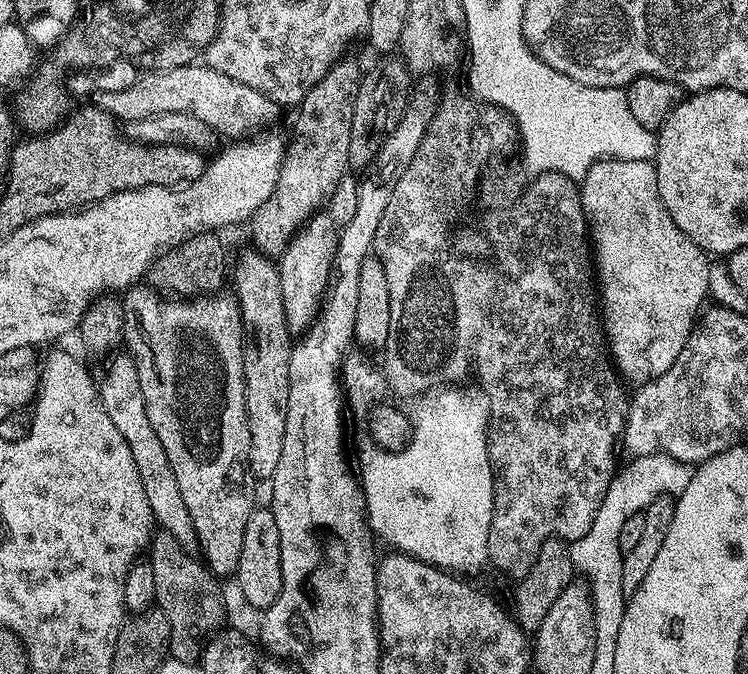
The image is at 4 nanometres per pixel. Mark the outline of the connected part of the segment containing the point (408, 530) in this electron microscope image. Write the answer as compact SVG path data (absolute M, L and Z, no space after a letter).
M448 386L435 394L429 395L423 401L420 413L414 416L412 438L400 452L386 452L372 450L372 453L364 460L364 465L358 468L358 479L364 486L364 506L368 509L368 522L373 529L380 528L380 532L393 544L393 549L401 553L415 556L423 560L425 564L437 566L452 566L460 562L472 562L483 557L488 550L488 521L490 519L490 489L492 487L492 463L488 460L488 399L479 387L464 388L468 386Z

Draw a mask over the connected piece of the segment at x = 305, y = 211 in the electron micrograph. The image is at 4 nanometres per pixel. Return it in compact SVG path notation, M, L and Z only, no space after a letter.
M341 62L301 98L295 109L292 141L287 141L284 161L278 170L274 192L255 212L250 221L255 251L269 258L279 258L288 244L303 228L304 223L327 205L335 188L346 176L350 154L350 122L352 102L356 98L356 85L360 83L362 68Z

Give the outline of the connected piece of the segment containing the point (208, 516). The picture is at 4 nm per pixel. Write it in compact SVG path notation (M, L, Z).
M133 286L123 293L124 334L127 337L126 348L138 370L138 382L142 382L142 398L146 402L146 414L150 418L150 426L154 426L154 434L158 434L158 442L162 442L162 450L166 450L166 458L170 462L170 470L174 470L174 478L178 482L178 490L182 494L182 502L190 510L190 522L194 522L196 543L203 563L209 572L217 578L231 577L238 566L238 558L242 554L242 537L246 535L246 522L254 507L252 492L248 489L248 451L250 450L250 430L246 414L246 394L244 393L244 323L240 313L240 303L235 295L200 294L189 299L181 312L168 312L164 305L165 297L151 286Z

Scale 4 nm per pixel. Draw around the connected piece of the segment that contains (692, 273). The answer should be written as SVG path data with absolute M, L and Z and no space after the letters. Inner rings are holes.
M599 160L590 166L579 189L590 229L590 244L594 249L598 304L602 309L602 327L611 359L617 373L629 385L648 384L674 366L674 358L682 354L686 338L690 338L692 329L696 327L700 303L708 296L709 257L704 249L686 238L678 226L674 226L670 210L662 206L662 198L658 194L658 174L653 161Z

